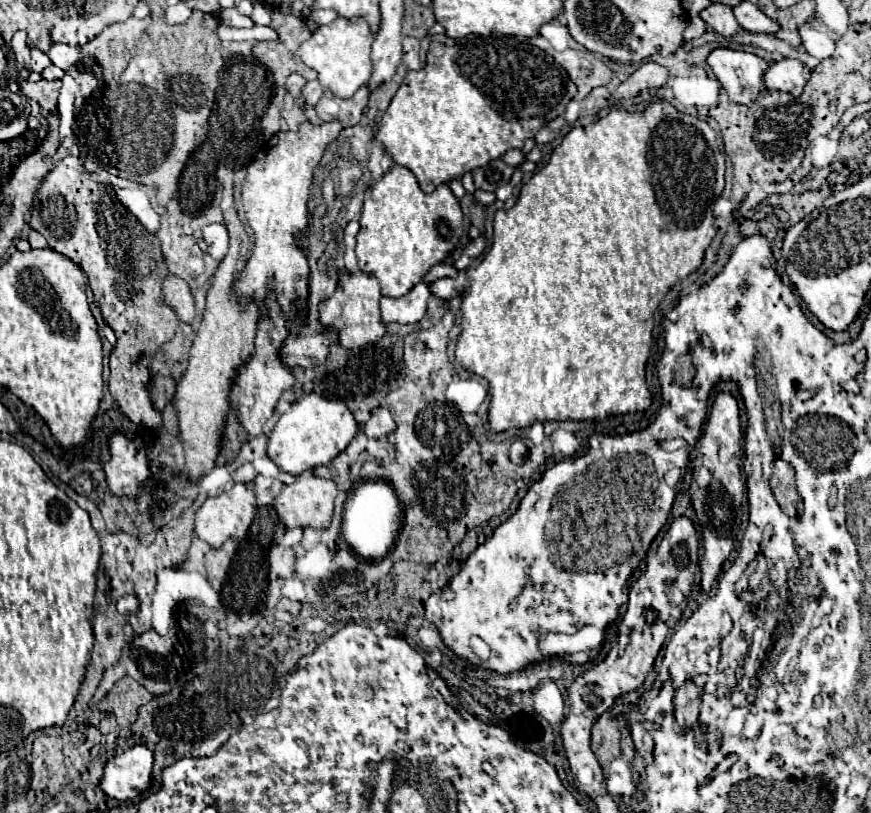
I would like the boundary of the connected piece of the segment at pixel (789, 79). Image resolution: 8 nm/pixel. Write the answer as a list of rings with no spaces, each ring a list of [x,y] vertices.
[[[783,59],[773,63],[765,73],[765,87],[773,91],[783,91],[793,97],[801,97],[805,87],[805,69],[795,59]]]

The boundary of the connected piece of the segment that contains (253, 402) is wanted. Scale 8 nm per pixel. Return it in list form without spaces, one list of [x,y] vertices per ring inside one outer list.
[[[271,293],[269,295],[269,313],[267,317],[260,317],[257,326],[255,337],[257,353],[253,355],[253,359],[249,363],[245,363],[245,367],[241,367],[241,371],[237,373],[237,379],[233,383],[233,391],[229,395],[231,407],[237,411],[237,417],[249,435],[263,433],[265,423],[273,417],[273,411],[275,411],[275,405],[277,405],[281,393],[291,389],[295,383],[295,375],[285,365],[285,361],[281,359],[281,353],[279,353],[287,335],[289,333],[285,331],[285,319],[279,317],[279,307],[277,307],[275,295]]]

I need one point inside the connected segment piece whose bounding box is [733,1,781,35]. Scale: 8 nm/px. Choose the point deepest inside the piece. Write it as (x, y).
(751, 18)

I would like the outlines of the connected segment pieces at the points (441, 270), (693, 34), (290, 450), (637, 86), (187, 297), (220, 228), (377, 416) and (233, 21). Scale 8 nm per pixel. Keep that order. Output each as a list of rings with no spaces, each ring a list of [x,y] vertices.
[[[439,263],[425,275],[423,281],[431,283],[431,281],[437,281],[437,279],[443,279],[443,277],[459,277],[459,271],[449,263]]]
[[[693,17],[693,19],[689,19],[683,37],[685,37],[685,41],[691,41],[691,39],[701,37],[703,33],[705,33],[705,23],[703,23],[703,19],[701,19],[701,17]]]
[[[317,393],[307,395],[297,401],[291,411],[283,413],[269,435],[267,455],[271,461],[291,475],[301,475],[303,471],[315,469],[319,465],[329,465],[357,435],[359,423],[343,401],[325,399]]]
[[[649,61],[643,63],[635,73],[629,75],[627,81],[623,81],[617,89],[613,89],[613,99],[621,101],[621,99],[631,99],[635,95],[639,95],[645,89],[659,89],[663,87],[667,81],[667,69]]]
[[[167,275],[161,287],[161,301],[173,309],[177,319],[181,319],[183,323],[193,323],[195,303],[193,303],[191,287],[185,279],[177,275]]]
[[[207,225],[203,229],[203,239],[209,245],[209,255],[217,261],[221,261],[229,249],[229,235],[227,235],[227,227],[225,225]]]
[[[377,407],[373,413],[371,413],[371,419],[363,425],[361,429],[369,439],[381,439],[381,437],[387,437],[389,433],[395,431],[395,421],[389,413],[387,407]]]
[[[223,9],[223,11],[219,13],[219,21],[221,21],[223,25],[231,25],[231,27],[247,27],[247,29],[255,25],[249,17],[239,15],[237,9]]]

